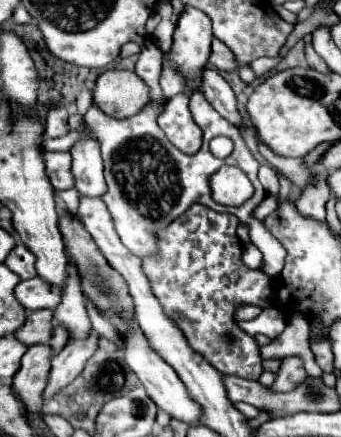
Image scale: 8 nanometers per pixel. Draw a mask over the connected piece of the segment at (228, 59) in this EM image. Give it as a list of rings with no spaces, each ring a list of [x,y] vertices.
[[[213,39],[213,53],[209,57],[209,63],[215,65],[219,71],[235,71],[239,67],[231,49],[227,49],[227,45],[223,45],[219,39]]]

